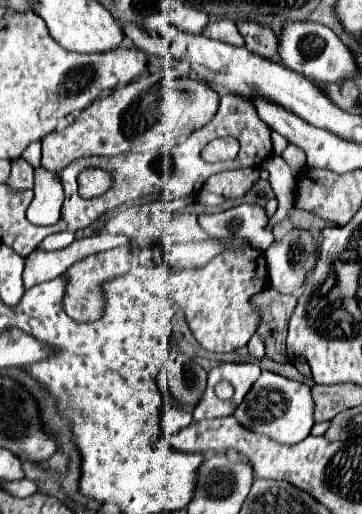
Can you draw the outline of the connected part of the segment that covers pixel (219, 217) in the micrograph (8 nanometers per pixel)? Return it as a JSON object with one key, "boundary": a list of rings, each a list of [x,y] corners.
{"boundary":[[[240,204],[220,214],[200,214],[198,224],[212,238],[248,238],[252,248],[264,252],[274,240],[264,240],[268,218],[260,204]]]}

